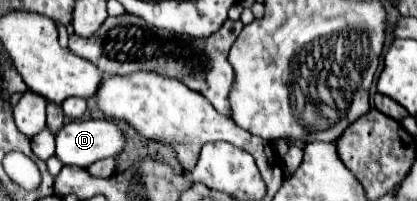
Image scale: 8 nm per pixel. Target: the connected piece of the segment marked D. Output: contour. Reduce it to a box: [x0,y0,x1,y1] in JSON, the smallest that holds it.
[56,118,126,168]

